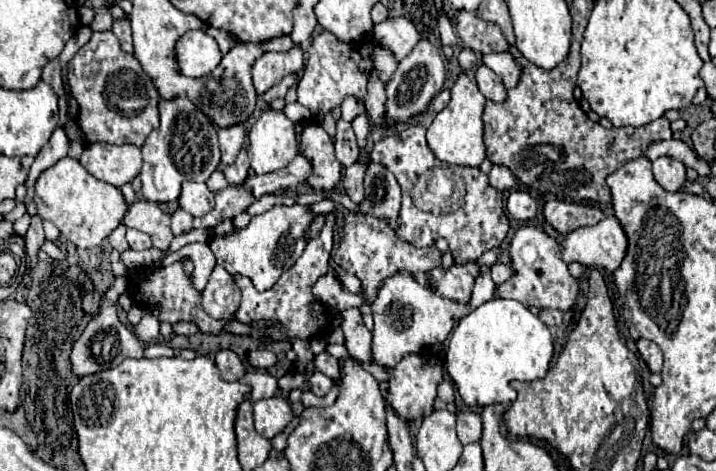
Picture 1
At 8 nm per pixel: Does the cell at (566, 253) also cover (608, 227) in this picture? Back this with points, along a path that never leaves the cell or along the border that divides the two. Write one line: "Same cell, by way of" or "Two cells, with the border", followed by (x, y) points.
Same cell, by way of (585, 240)

